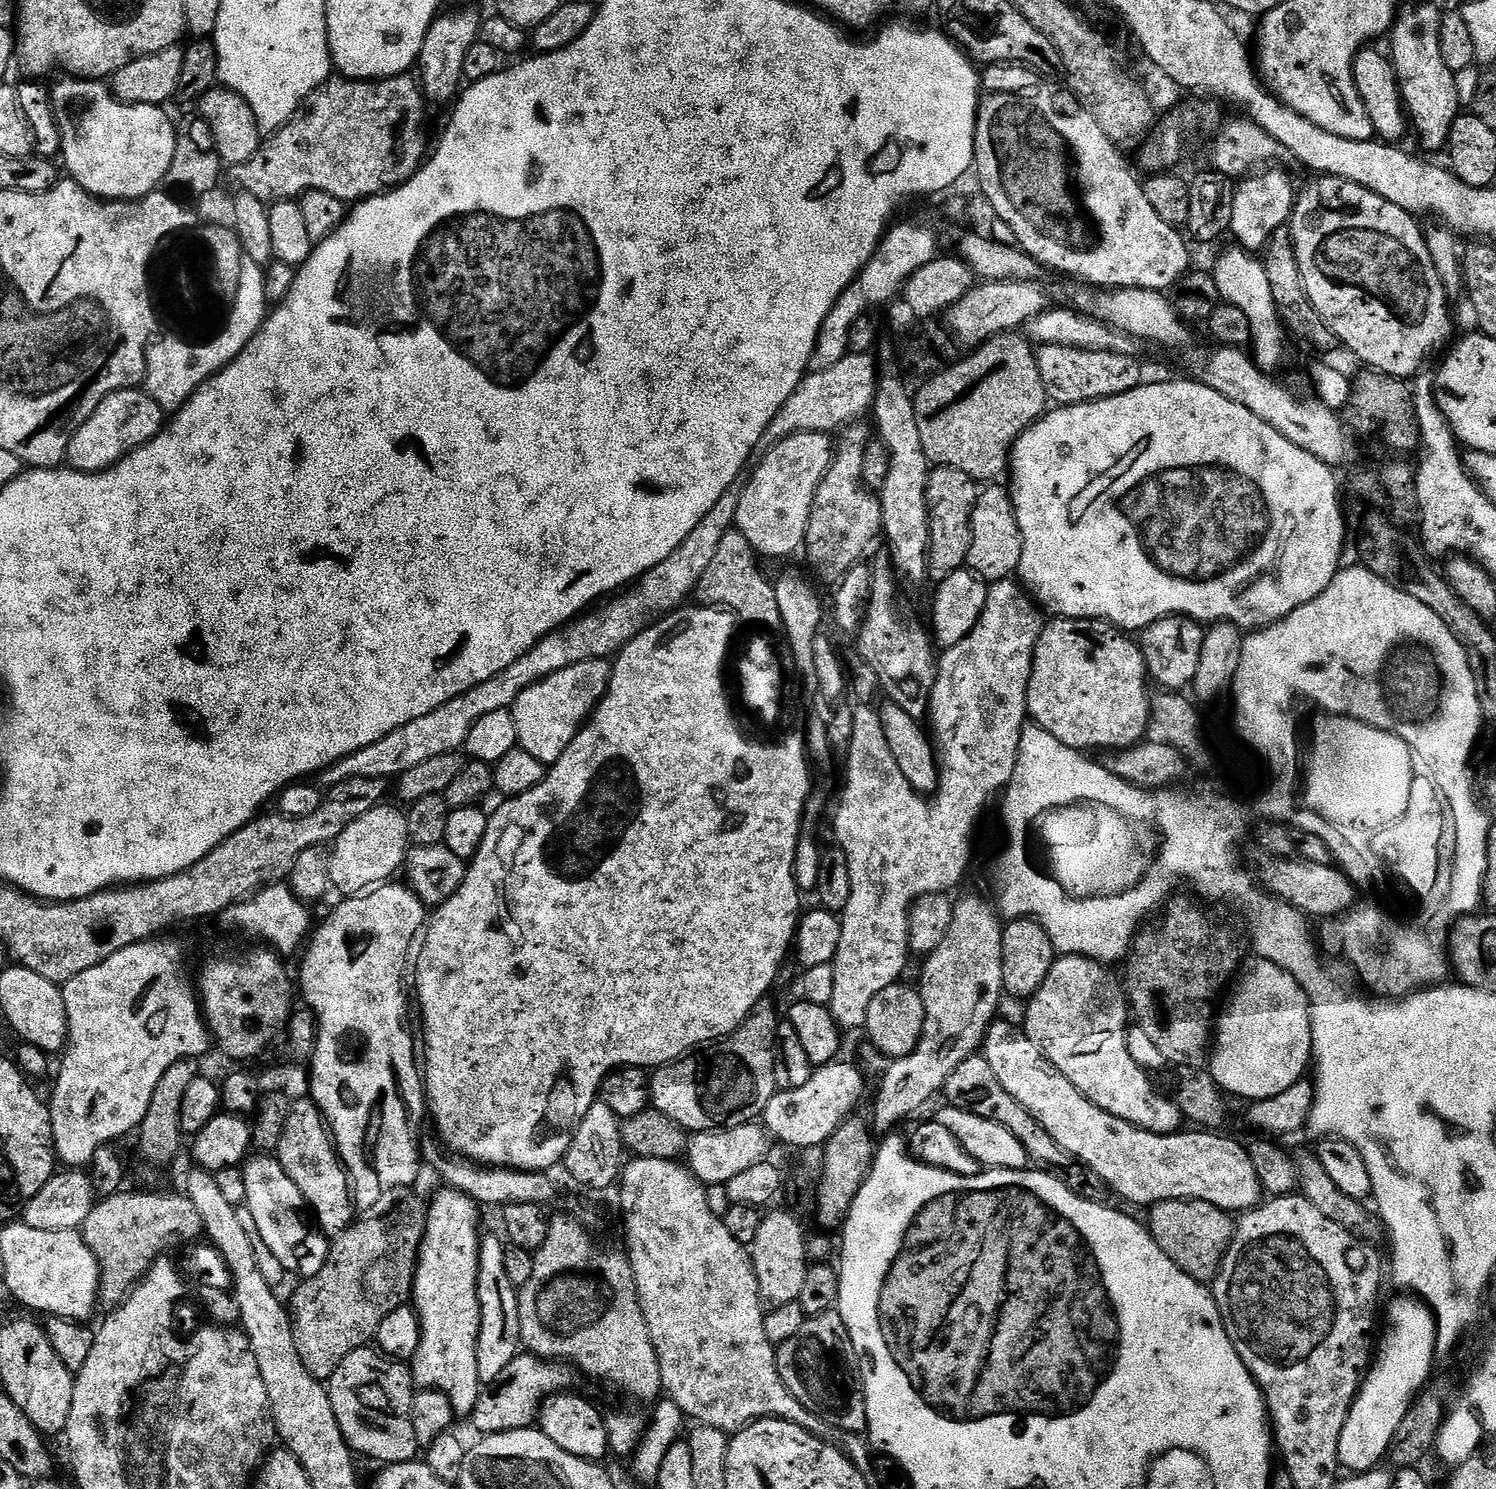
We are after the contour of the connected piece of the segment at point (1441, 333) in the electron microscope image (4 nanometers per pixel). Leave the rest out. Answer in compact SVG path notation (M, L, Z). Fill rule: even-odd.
M1317 175L1313 180L1316 180L1313 184L1306 185L1304 189L1302 187L1299 189L1296 197L1296 207L1292 209L1292 219L1290 221L1292 250L1296 255L1296 262L1300 271L1300 281L1310 306L1318 314L1318 318L1322 318L1322 322L1332 332L1333 337L1339 343L1341 340L1364 363L1364 366L1378 372L1383 372L1386 376L1395 376L1397 378L1415 377L1423 369L1420 367L1440 347L1443 349L1453 339L1452 316L1448 313L1448 302L1444 298L1444 296L1446 297L1446 290L1440 283L1435 271L1430 270L1429 265L1423 259L1420 261L1416 257L1415 250L1412 249L1419 240L1420 243L1422 240L1422 232L1420 236L1419 230L1416 229L1415 222L1417 223L1417 221L1411 213L1394 206L1390 202L1386 202L1376 192L1370 192L1357 184L1349 184L1347 180L1339 180L1333 176L1321 175Z

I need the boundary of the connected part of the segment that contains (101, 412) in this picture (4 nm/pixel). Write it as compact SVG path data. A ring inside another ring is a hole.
M140 388L118 390L110 394L110 398L102 398L102 402L98 402L98 410L94 410L94 414L90 414L90 418L86 418L82 426L78 426L74 438L70 438L67 467L73 472L105 472L108 468L115 468L117 462L129 456L134 450L146 446L164 431L165 427L166 413L158 406L158 402L154 402L154 398L149 396L147 391Z

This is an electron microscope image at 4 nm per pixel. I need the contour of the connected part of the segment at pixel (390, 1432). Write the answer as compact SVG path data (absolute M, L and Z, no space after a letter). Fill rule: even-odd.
M365 1346L342 1358L336 1373L328 1377L326 1387L344 1441L357 1457L369 1456L380 1466L417 1459L418 1445L412 1426L414 1381L407 1363L389 1360L375 1347Z

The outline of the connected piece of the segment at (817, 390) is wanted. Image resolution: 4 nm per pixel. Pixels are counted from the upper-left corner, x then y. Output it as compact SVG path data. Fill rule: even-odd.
M849 354L842 362L834 362L821 372L809 371L794 393L786 400L782 410L762 434L755 450L757 457L764 456L771 448L786 438L802 432L839 433L841 430L865 419L876 403L878 364L871 355Z

